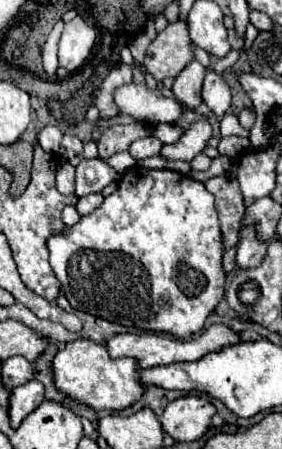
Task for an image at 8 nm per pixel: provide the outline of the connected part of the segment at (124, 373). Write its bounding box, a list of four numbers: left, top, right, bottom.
[51,340,145,412]

